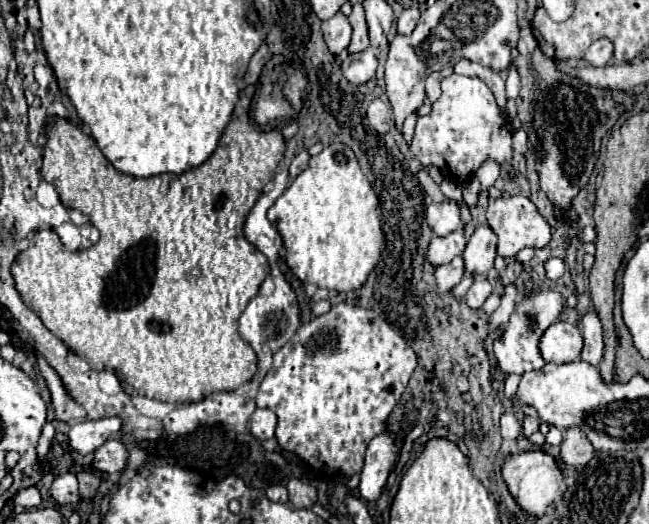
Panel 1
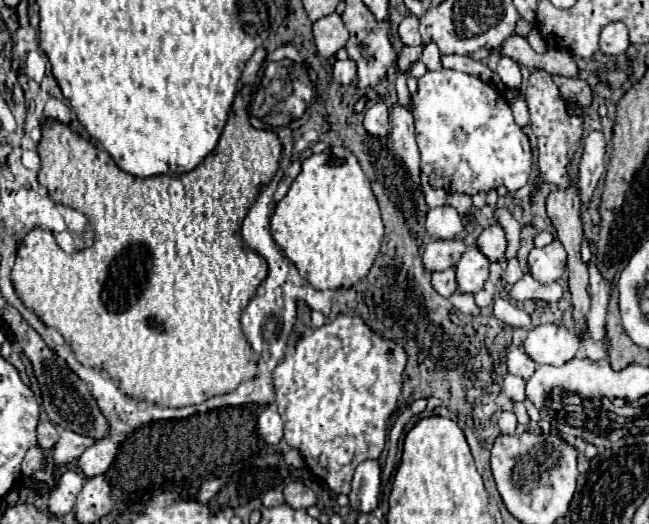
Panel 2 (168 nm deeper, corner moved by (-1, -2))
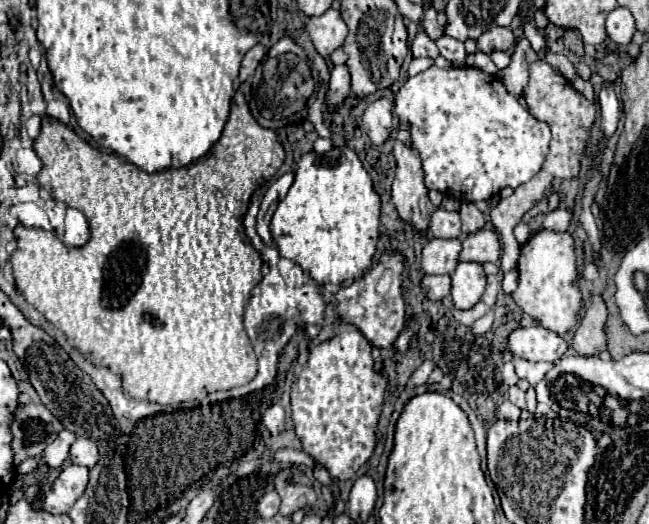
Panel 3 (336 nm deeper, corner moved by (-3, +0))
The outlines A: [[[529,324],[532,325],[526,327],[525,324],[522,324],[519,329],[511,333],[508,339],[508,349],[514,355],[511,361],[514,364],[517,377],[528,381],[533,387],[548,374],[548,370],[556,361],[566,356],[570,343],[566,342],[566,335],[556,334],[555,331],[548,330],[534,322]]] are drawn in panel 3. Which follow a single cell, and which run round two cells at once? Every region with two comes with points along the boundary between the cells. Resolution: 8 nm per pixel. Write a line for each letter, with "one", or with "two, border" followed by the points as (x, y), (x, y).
A: two, border (514, 356), (517, 355), (534, 361), (551, 361), (553, 363)

